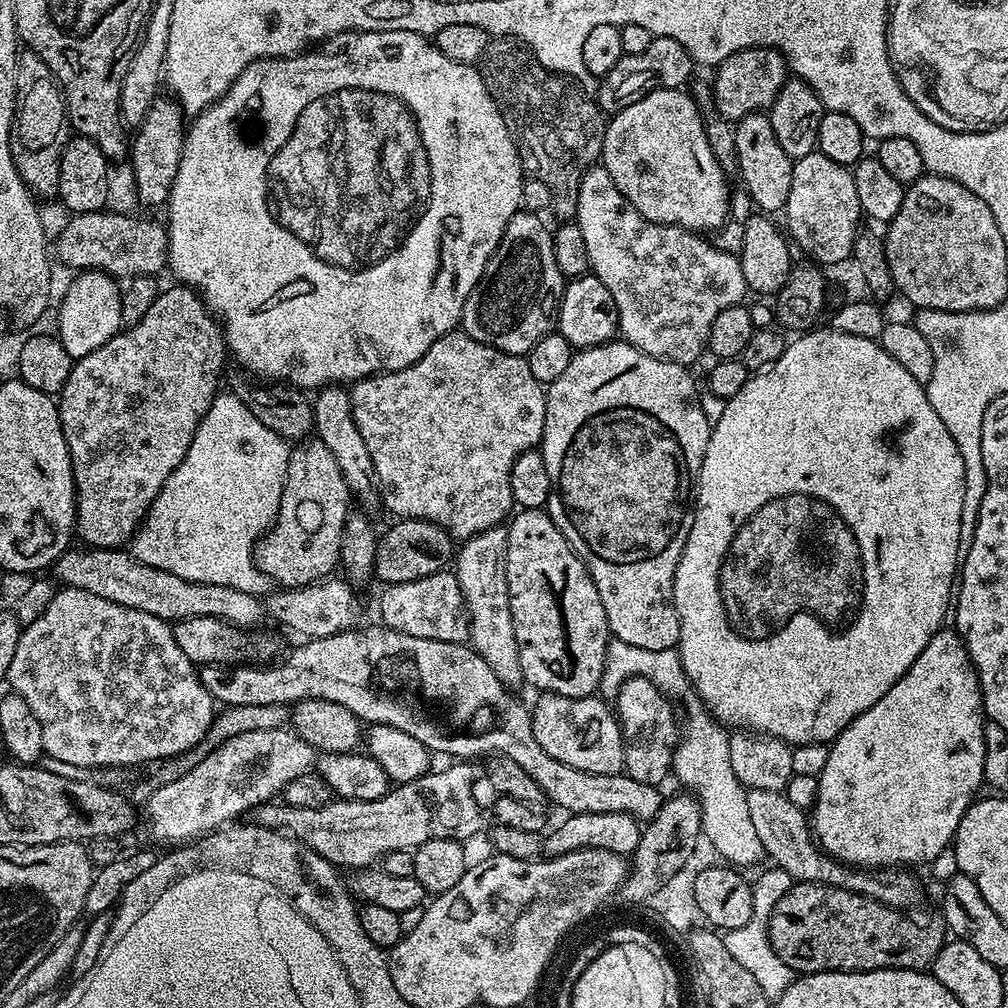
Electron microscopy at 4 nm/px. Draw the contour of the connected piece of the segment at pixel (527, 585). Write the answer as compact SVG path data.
M525 508L517 511L511 517L507 530L508 597L524 680L540 688L536 690L541 693L553 692L570 698L593 695L599 689L600 679L604 673L610 633L606 610L602 606L598 586L594 586L587 564L581 562L580 557L566 542L566 538L548 516L547 511L539 508Z

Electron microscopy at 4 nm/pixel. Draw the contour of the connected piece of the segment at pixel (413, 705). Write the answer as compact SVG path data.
M360 626L326 638L309 639L288 657L285 655L279 662L267 666L206 664L199 669L200 681L202 686L206 686L213 701L220 703L221 700L232 708L272 708L275 704L295 706L302 700L338 702L338 706L346 706L346 710L354 713L365 725L385 724L406 730L406 734L410 734L410 738L418 738L418 742L422 742L429 753L445 752L464 762L475 761L475 756L505 756L518 762L518 766L522 766L522 770L526 770L526 774L538 782L545 797L549 801L553 800L558 807L565 808L563 811L568 814L630 814L641 822L656 817L662 803L661 789L657 785L639 784L627 774L611 776L574 770L574 766L566 766L566 762L550 758L550 754L538 746L538 738L534 738L529 705L524 705L512 693L515 691L509 690L467 643L414 638L387 626L379 627Z

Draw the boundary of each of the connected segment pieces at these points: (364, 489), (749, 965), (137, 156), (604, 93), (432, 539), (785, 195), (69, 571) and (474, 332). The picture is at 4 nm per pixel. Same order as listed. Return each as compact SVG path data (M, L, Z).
M325 386L315 393L312 413L316 419L315 435L334 454L334 462L338 462L338 470L342 470L342 478L348 484L349 493L360 499L359 507L380 508L382 497L376 483L374 458L370 458L370 450L366 450L366 441L358 434L358 426L354 426L352 398L349 389L344 386Z
M768 866L768 869L757 880L751 881L752 917L750 922L746 922L746 926L738 926L734 930L723 933L726 950L730 950L730 954L734 954L734 958L738 958L738 962L742 966L746 966L746 970L750 970L750 975L758 981L758 986L762 986L762 990L769 998L781 996L786 990L786 986L790 986L794 979L792 968L786 966L786 962L782 962L782 958L778 958L778 954L774 954L774 946L770 946L768 937L770 914L774 910L778 898L782 898L782 894L786 894L786 890L790 890L793 883L792 875L789 872L775 866Z
M157 98L146 110L146 118L135 129L130 140L130 161L132 160L132 180L136 183L136 196L144 204L167 205L168 195L172 193L174 178L178 174L178 162L182 162L182 150L184 149L184 138L186 135L186 113L175 99Z
M658 36L650 42L650 46L646 46L646 50L642 50L642 54L624 55L610 74L599 77L600 89L594 93L594 99L600 105L601 112L615 114L626 110L626 106L638 102L655 88L683 89L692 71L694 65L686 46L682 46L682 42L674 42L674 38Z
M407 518L395 521L388 533L381 535L376 541L375 579L381 580L381 585L414 582L418 578L426 578L435 572L445 571L454 560L454 541L452 535L442 526L428 523L425 520L409 520Z
M755 112L735 121L736 128L736 164L740 167L740 176L744 179L744 188L748 196L764 214L783 213L788 207L792 165L794 161L782 150L778 135L771 126L771 118L764 112Z
M69 547L54 565L54 573L56 572L57 576L55 579L63 587L86 590L110 602L118 602L118 606L142 610L146 614L154 614L154 618L169 622L186 618L214 618L226 620L235 628L256 630L263 625L260 623L266 620L265 601L249 592L234 590L234 586L190 582L186 578L178 578L178 574L146 566L135 560L131 551L120 548L76 547Z
M521 210L512 215L500 239L500 245L494 250L486 270L479 277L478 286L474 286L470 298L463 301L462 331L467 336L489 344L491 348L524 356L532 349L534 342L538 342L538 338L553 331L558 320L566 278L558 270L558 262L554 262L552 232L534 213Z

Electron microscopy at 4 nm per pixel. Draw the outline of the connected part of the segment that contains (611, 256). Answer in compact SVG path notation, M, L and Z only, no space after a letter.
M593 166L581 175L580 189L576 195L576 215L574 217L574 223L582 230L582 238L586 241L588 267L591 275L600 279L602 286L606 286L606 290L610 290L610 294L614 298L614 306L618 306L619 335L627 343L633 344L638 350L642 350L654 358L669 360L675 364L692 366L692 363L700 355L705 355L708 347L710 326L714 326L714 318L718 318L718 314L722 314L722 310L726 310L735 304L740 304L743 301L743 296L746 296L739 256L731 256L722 250L718 250L713 246L711 239L705 238L703 235L695 232L690 232L686 228L679 228L673 224L655 224L646 218L642 218L642 214L638 214L638 210L634 210L634 206L630 206L628 199L621 194L618 186L614 186L610 174L602 166Z

